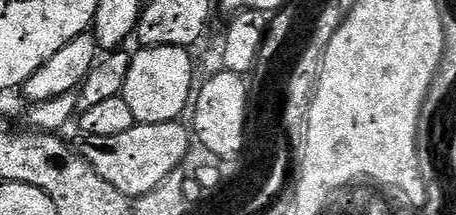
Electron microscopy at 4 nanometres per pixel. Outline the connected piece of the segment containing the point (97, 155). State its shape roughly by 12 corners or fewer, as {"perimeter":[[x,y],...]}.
{"perimeter":[[170,120],[83,136],[84,158],[129,198],[184,167],[193,136]]}

